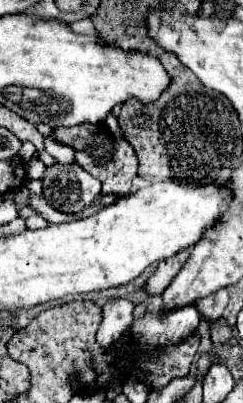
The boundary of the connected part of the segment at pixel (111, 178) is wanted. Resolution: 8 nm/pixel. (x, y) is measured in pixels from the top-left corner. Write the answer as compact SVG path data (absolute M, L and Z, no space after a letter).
M115 139L115 153L113 161L105 165L93 163L89 155L75 151L77 163L89 171L93 177L97 177L103 183L103 193L115 193L115 195L127 195L131 189L131 181L137 175L139 159L133 151L133 147L125 139Z

